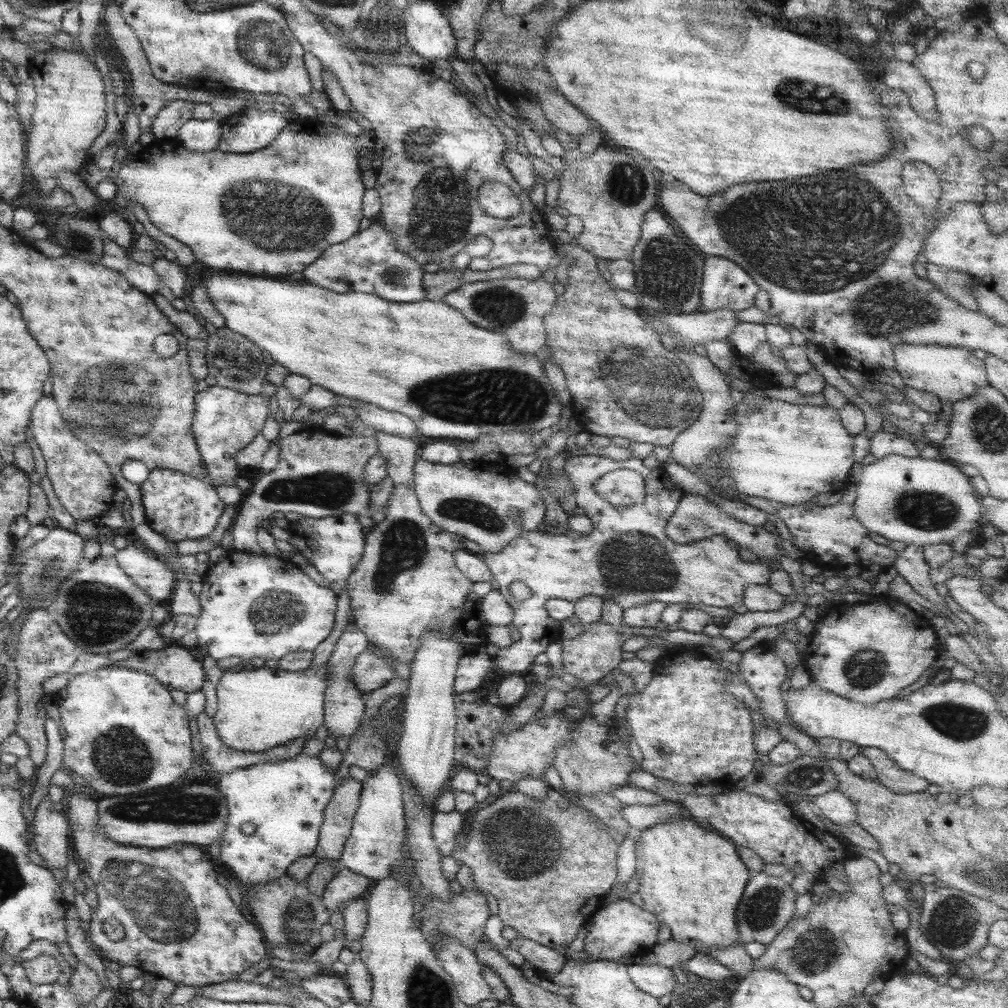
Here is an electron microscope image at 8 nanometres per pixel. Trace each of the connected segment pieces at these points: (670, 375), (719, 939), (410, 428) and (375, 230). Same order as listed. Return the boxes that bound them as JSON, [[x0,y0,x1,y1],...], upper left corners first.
[[536,244,703,447],[636,818,752,955],[354,401,421,444],[302,221,426,303]]

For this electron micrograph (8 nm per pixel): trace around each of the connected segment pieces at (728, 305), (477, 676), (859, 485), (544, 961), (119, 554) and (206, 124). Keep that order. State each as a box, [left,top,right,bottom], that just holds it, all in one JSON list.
[[698,256,759,310],[454,648,490,693],[854,454,982,547],[508,937,568,974],[114,546,176,603],[177,120,222,152]]

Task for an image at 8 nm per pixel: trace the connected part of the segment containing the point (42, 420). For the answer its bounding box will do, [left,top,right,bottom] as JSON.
[29,395,119,522]

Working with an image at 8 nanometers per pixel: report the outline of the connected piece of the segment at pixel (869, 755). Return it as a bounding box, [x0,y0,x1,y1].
[860,747,929,794]

